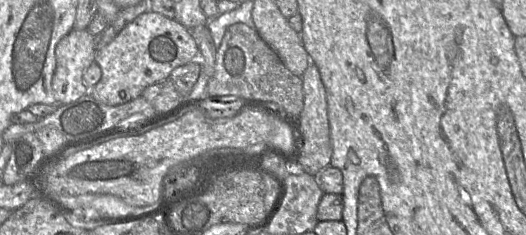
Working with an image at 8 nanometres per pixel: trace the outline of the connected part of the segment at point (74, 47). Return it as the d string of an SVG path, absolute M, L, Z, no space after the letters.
M73 29L55 49L56 68L52 89L58 104L68 104L89 93L83 74L95 61L94 36L87 30Z

